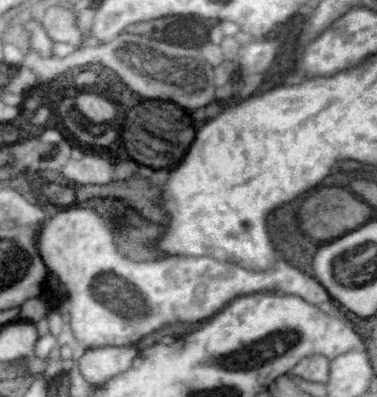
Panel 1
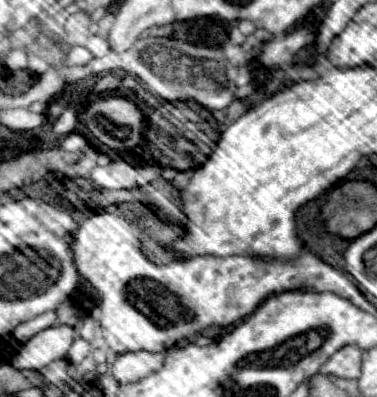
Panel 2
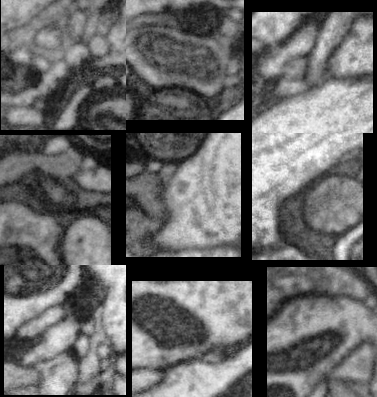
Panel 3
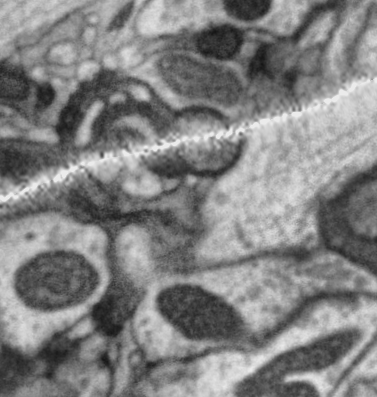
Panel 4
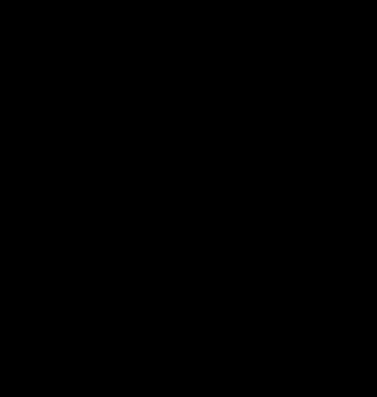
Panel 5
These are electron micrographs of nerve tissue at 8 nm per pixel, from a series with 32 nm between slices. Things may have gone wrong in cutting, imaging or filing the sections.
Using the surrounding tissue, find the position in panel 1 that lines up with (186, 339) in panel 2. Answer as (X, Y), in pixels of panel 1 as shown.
(152, 338)

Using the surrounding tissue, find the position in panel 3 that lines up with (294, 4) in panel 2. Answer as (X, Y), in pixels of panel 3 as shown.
(290, 16)

